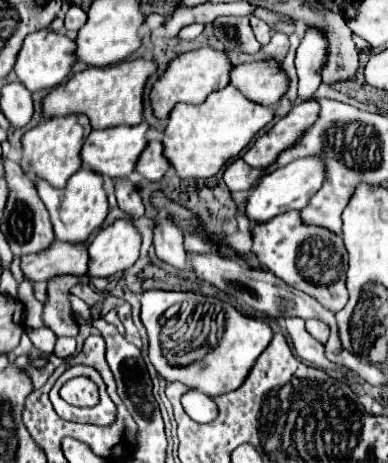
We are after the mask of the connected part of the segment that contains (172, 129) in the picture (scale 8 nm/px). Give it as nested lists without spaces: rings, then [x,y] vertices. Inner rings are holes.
[[[229,84],[223,90],[209,94],[201,104],[177,104],[171,110],[163,136],[163,154],[183,180],[211,178],[231,158],[235,158],[251,142],[251,138],[267,122],[271,122],[271,118],[273,108],[247,100],[235,86]]]

